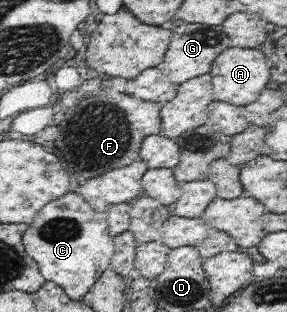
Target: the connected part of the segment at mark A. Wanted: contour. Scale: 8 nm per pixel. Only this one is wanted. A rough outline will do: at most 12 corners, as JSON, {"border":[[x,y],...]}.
{"border":[[229,46],[213,62],[215,100],[245,106],[267,88],[260,49]]}

